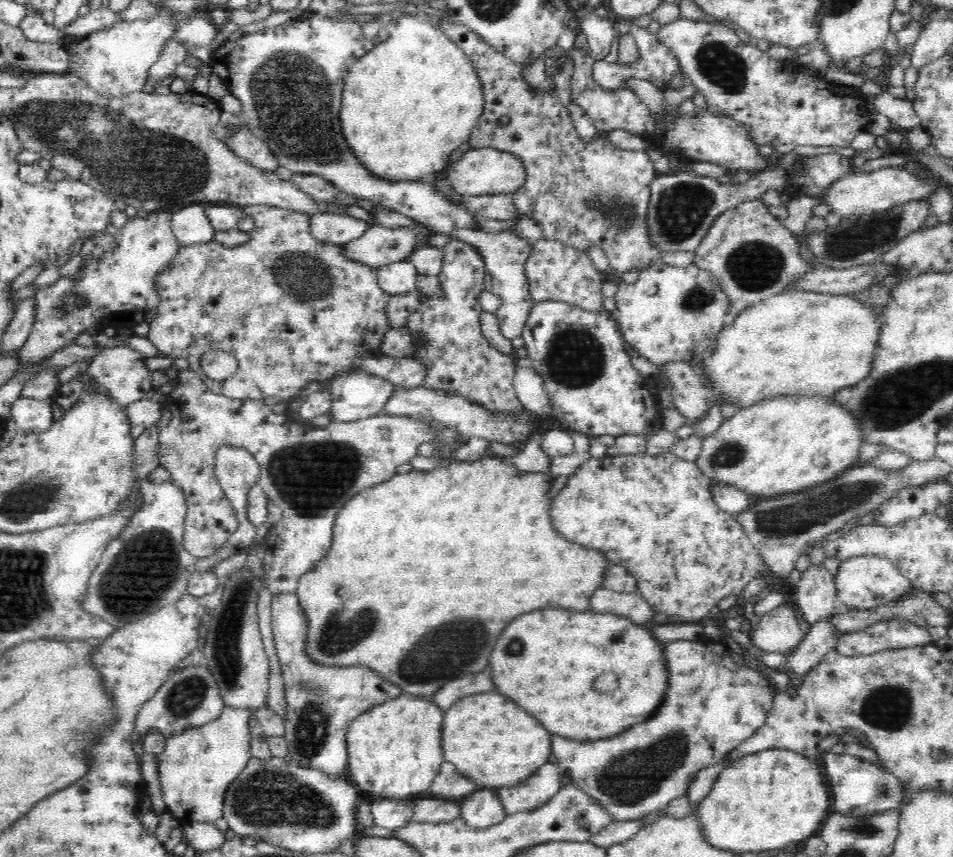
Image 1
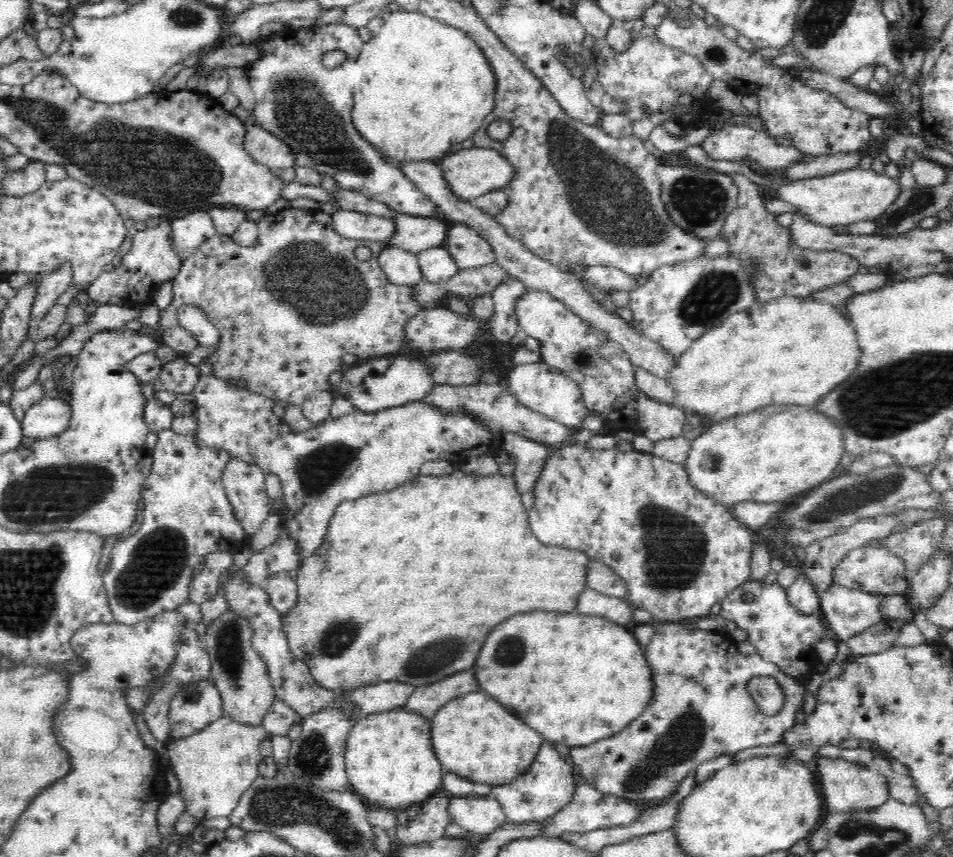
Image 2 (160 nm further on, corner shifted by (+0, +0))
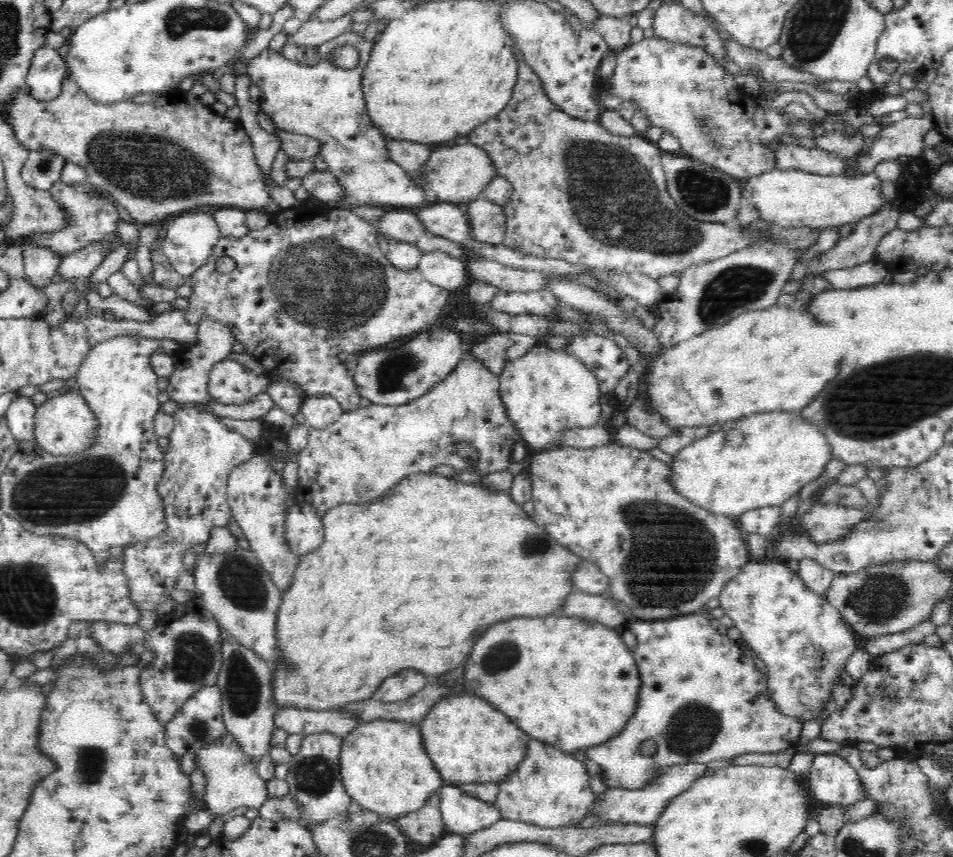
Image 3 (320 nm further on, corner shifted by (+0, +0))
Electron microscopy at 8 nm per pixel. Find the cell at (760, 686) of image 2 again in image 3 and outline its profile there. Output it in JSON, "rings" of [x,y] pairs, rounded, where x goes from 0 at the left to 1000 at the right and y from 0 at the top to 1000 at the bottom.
{"rings":[[[807,651],[802,655],[788,655],[785,660],[781,660],[781,664],[772,674],[768,674],[766,679],[762,684],[760,684],[760,688],[756,692],[754,695],[754,707],[760,711],[764,721],[767,721],[774,735],[776,735],[776,740],[779,740],[780,749],[782,749],[793,763],[797,770],[802,772],[802,777],[804,777],[804,807],[805,813],[808,816],[808,819],[811,819],[811,823],[814,826],[814,830],[818,832],[818,834],[827,834],[836,838],[836,840],[841,840],[841,842],[845,844],[848,840],[855,840],[858,833],[865,826],[865,819],[869,819],[871,817],[871,810],[873,810],[873,800],[875,800],[875,796],[885,796],[884,786],[886,786],[886,775],[890,772],[890,768],[894,765],[894,763],[902,756],[899,748],[899,742],[896,737],[891,733],[887,725],[882,721],[880,715],[874,707],[869,705],[869,701],[865,695],[858,695],[857,693],[852,693],[845,687],[845,684],[841,681],[841,677],[835,667],[830,666],[825,659],[824,655],[817,655],[815,652]]]}

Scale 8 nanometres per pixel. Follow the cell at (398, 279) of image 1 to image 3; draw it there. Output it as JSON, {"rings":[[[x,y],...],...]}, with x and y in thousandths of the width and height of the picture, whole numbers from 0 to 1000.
{"rings":[[[398,278],[398,289],[401,300],[420,319],[432,319],[438,315],[445,296],[437,287],[405,278]]]}

